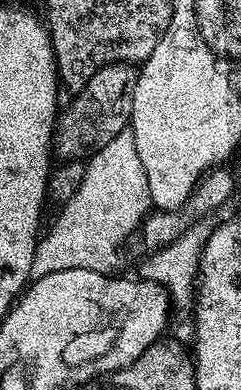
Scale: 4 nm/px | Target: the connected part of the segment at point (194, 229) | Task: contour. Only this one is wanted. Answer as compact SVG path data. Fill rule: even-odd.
M203 218L194 221L186 228L184 234L176 238L171 244L153 251L140 266L139 277L144 280L159 284L170 293L173 309L168 325L169 333L175 339L183 339L193 329L194 301L196 299L196 284L198 278L199 259L203 254L203 248L211 236L214 224L211 219ZM186 335L186 336L185 336Z

